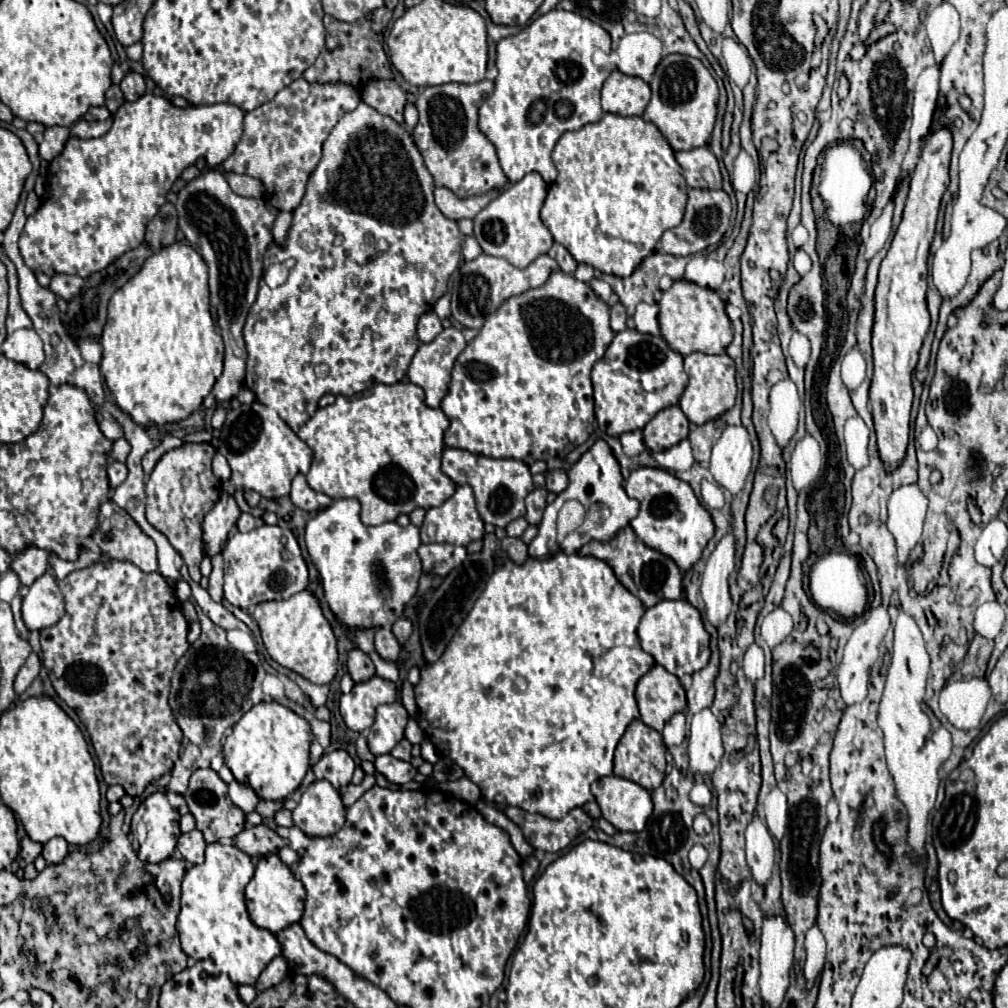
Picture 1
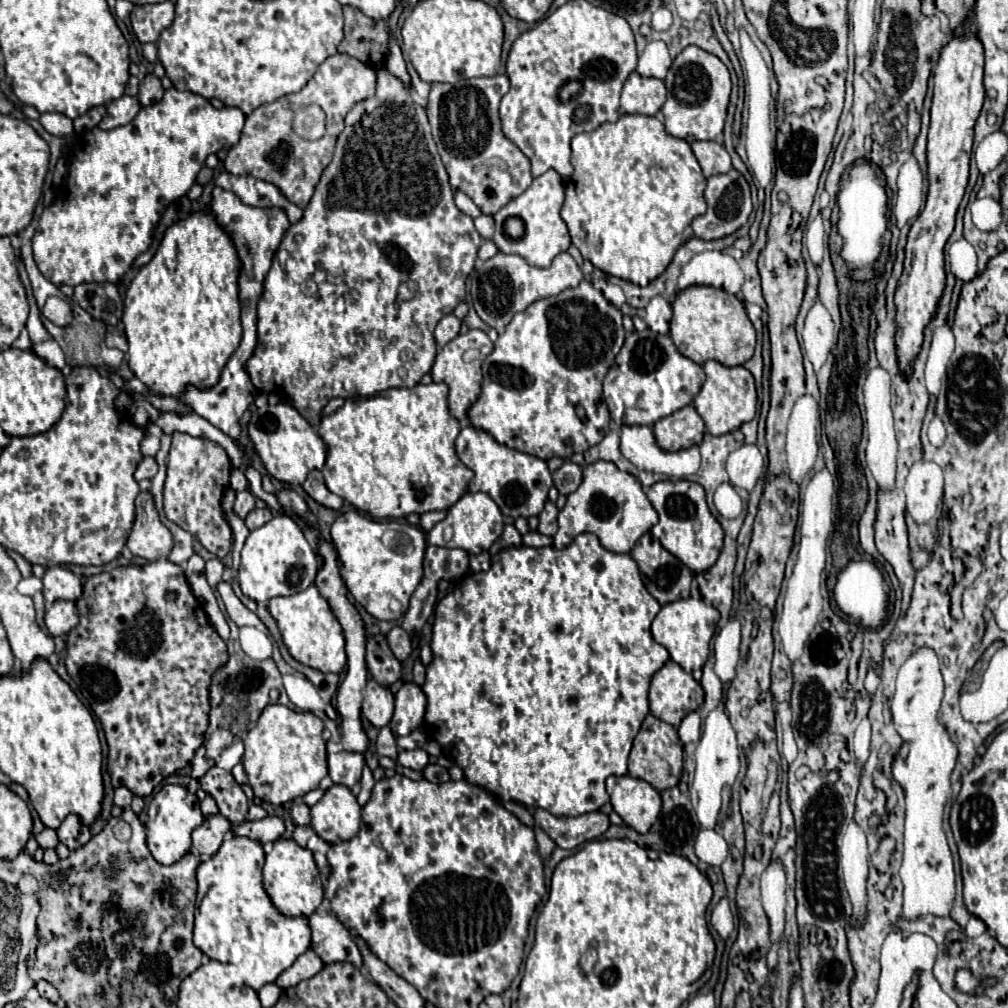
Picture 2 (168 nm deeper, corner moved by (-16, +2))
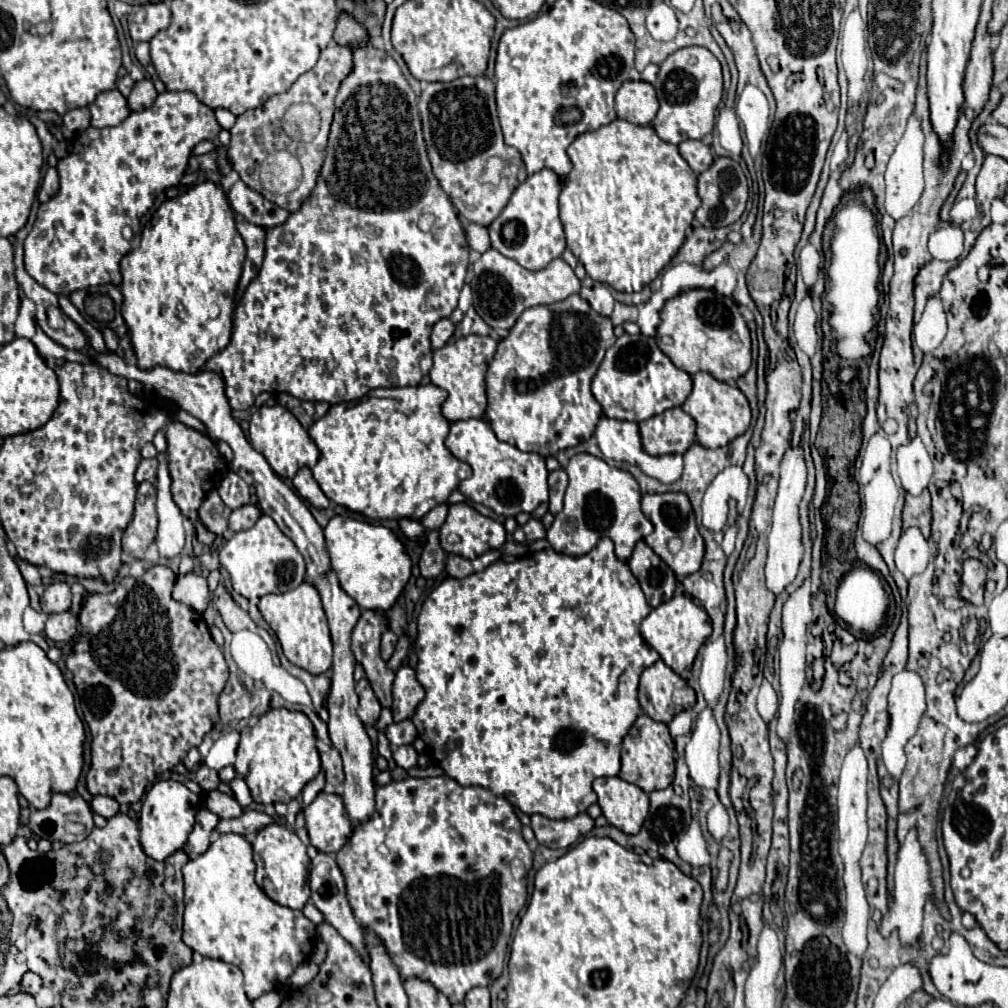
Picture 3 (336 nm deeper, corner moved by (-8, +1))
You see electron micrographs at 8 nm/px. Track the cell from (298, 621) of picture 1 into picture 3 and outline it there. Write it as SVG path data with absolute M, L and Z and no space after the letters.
M308 581L298 585L292 591L280 595L264 595L258 603L258 609L264 621L276 633L284 655L290 663L300 669L306 669L312 675L320 675L332 665L332 639L328 637L328 621L324 621L324 609L320 605L320 593Z

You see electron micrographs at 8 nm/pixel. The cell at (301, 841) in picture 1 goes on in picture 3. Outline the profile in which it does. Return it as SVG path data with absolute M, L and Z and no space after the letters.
M308 845L308 855L312 859L312 871L310 871L310 889L312 889L312 903L324 913L326 921L362 955L364 961L368 961L368 953L366 953L366 947L364 947L364 935L362 935L362 929L360 925L356 923L356 917L352 913L352 907L348 903L348 895L346 895L346 885L344 885L344 877L340 873L340 867L336 865L336 859L334 855L326 855L326 853L320 853L316 851L312 845Z

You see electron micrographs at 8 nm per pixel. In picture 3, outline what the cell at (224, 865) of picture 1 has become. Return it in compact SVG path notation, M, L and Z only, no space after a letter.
M236 833L218 835L208 851L182 867L186 887L184 943L202 957L238 965L244 973L246 997L256 997L284 985L312 953L316 925L302 915L274 903L254 881L252 845Z

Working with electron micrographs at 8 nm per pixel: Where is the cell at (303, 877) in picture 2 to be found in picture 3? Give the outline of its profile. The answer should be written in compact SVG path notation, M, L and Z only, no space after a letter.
M270 823L258 831L256 839L252 841L254 863L256 863L256 881L264 881L264 893L290 909L302 909L310 899L310 857L306 853L306 845L298 839L298 835L284 825Z

